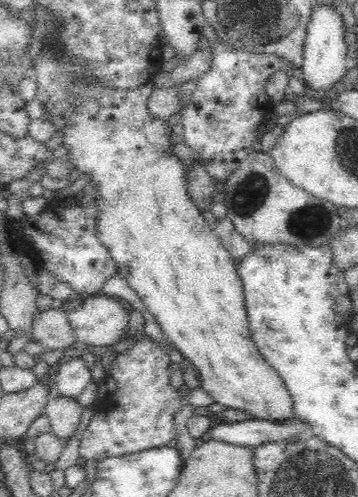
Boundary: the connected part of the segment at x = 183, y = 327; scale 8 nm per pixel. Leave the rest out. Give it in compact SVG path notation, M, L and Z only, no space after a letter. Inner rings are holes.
M79 79L77 83L71 85L71 92L75 99L75 109L65 118L65 127L60 129L62 144L67 149L71 170L75 169L80 175L88 177L95 185L97 196L94 198L98 207L98 238L101 245L109 252L116 263L117 274L127 282L127 285L142 299L143 304L151 315L155 317L157 327L160 327L166 339L181 353L186 360L190 360L198 371L202 382L203 390L207 391L214 402L219 405L226 405L234 410L245 410L251 414L251 419L269 420L273 422L286 422L297 420L293 411L292 399L282 377L265 361L265 358L259 353L253 343L247 309L245 308L244 291L242 281L237 273L237 261L231 257L231 254L221 244L219 236L215 234L212 224L209 224L201 215L199 208L189 196L187 191L187 182L185 182L186 171L183 163L177 158L173 158L173 148L171 148L171 127L164 119L157 118L147 111L149 97L154 93L156 88L152 83L138 91L119 91L104 87L94 79Z

